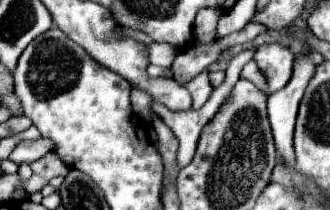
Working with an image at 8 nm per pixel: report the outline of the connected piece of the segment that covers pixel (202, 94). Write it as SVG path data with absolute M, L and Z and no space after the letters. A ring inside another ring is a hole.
M197 77L191 79L189 83L185 83L185 87L191 91L193 97L193 109L201 109L205 105L205 101L209 99L213 89L205 89L205 85L197 85Z

